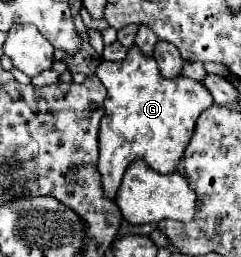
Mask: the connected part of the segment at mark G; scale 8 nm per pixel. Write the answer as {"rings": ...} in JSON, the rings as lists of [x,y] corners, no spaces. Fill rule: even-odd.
{"rings":[[[131,47],[123,61],[103,61],[97,67],[97,77],[107,89],[105,115],[99,127],[99,173],[109,199],[121,185],[123,173],[137,157],[151,163],[155,171],[173,173],[181,159],[197,117],[213,105],[213,97],[199,81],[187,77],[165,79],[153,57]]]}

